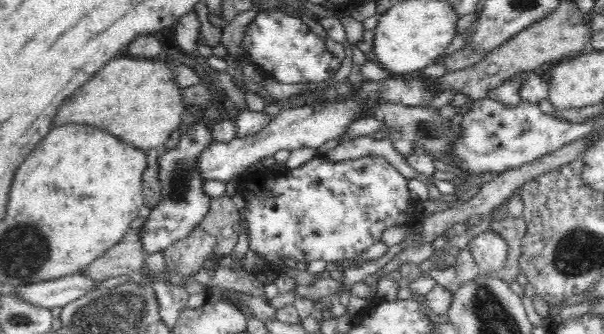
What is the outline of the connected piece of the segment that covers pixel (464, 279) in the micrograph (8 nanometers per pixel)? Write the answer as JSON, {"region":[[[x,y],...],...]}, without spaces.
{"region":[[[468,245],[462,248],[462,250],[454,251],[456,254],[454,266],[450,266],[446,270],[433,269],[429,272],[428,276],[434,279],[438,285],[448,288],[452,294],[456,293],[456,290],[460,290],[470,280],[476,280],[480,275],[480,271]]]}

